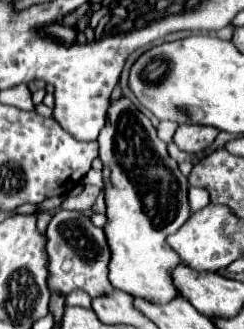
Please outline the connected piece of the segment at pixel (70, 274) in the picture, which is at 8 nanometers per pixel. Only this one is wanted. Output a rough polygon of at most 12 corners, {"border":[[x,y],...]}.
{"border":[[59,209],[47,227],[49,291],[111,293],[105,231]]}

